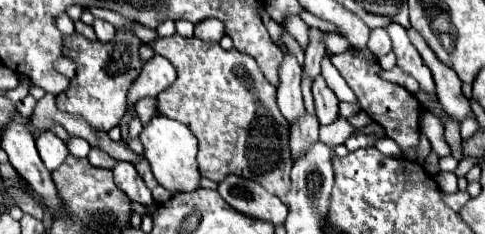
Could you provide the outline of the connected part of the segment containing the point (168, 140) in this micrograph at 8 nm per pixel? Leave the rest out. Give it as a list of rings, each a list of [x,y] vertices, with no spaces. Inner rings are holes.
[[[155,114],[145,126],[143,132],[139,134],[145,152],[143,156],[147,158],[147,162],[151,164],[151,170],[157,178],[157,182],[161,186],[165,186],[167,190],[177,190],[177,192],[191,192],[199,188],[199,168],[197,168],[197,138],[191,134],[191,130],[187,130],[185,124],[165,118],[163,114]]]

